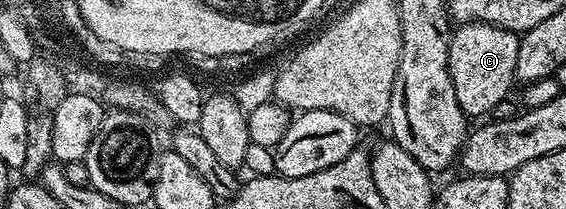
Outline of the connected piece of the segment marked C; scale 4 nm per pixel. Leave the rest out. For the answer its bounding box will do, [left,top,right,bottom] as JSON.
[448,23,518,117]

